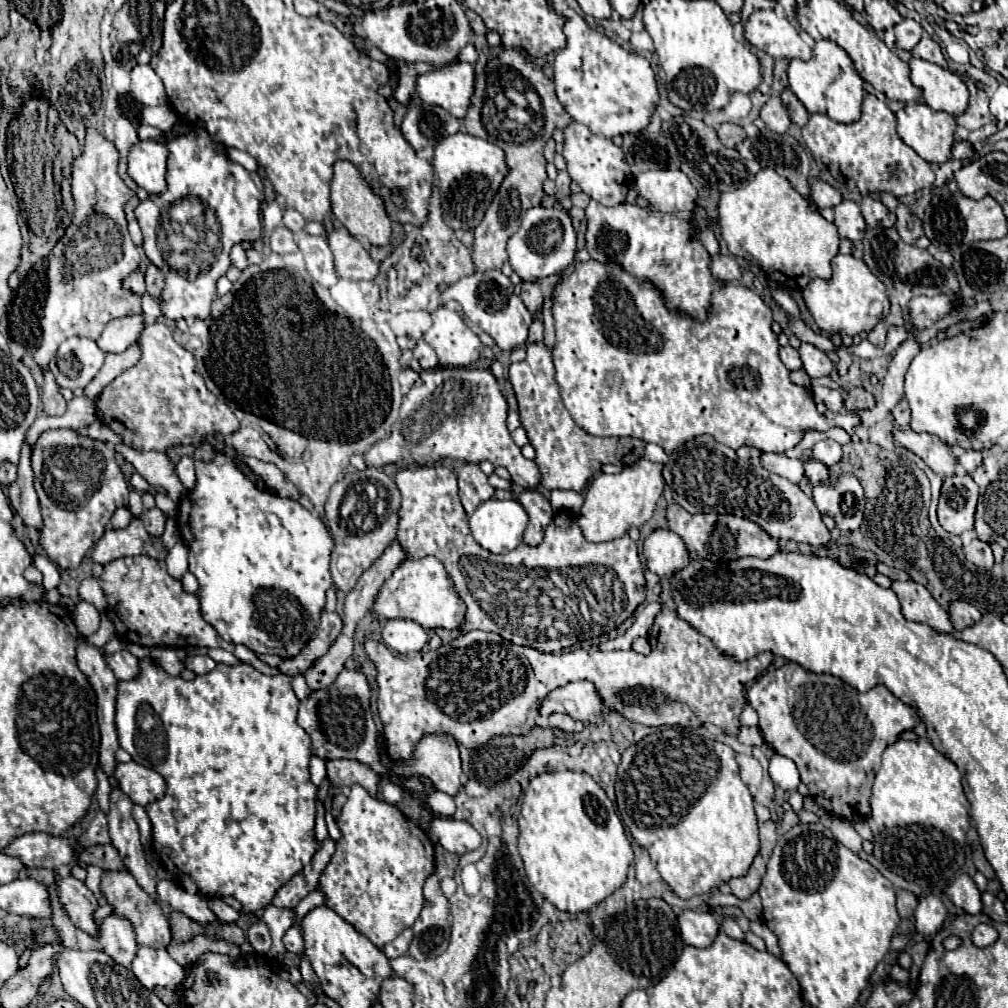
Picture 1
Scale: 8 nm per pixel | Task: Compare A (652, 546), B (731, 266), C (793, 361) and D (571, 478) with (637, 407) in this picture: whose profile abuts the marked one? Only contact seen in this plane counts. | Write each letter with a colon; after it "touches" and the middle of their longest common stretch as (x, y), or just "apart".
A: apart
B: touches (730, 282)
C: touches (782, 361)
D: touches (572, 417)

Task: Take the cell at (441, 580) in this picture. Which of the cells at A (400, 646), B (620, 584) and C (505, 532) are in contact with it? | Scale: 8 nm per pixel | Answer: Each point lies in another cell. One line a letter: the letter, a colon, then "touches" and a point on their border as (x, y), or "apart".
A: touches (407, 619)
B: touches (450, 578)
C: apart

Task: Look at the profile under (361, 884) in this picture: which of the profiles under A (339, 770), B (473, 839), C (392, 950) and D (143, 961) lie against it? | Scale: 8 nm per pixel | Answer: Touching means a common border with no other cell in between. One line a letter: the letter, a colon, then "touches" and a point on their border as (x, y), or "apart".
A: touches (364, 790)
B: touches (430, 839)
C: touches (395, 936)
D: apart

